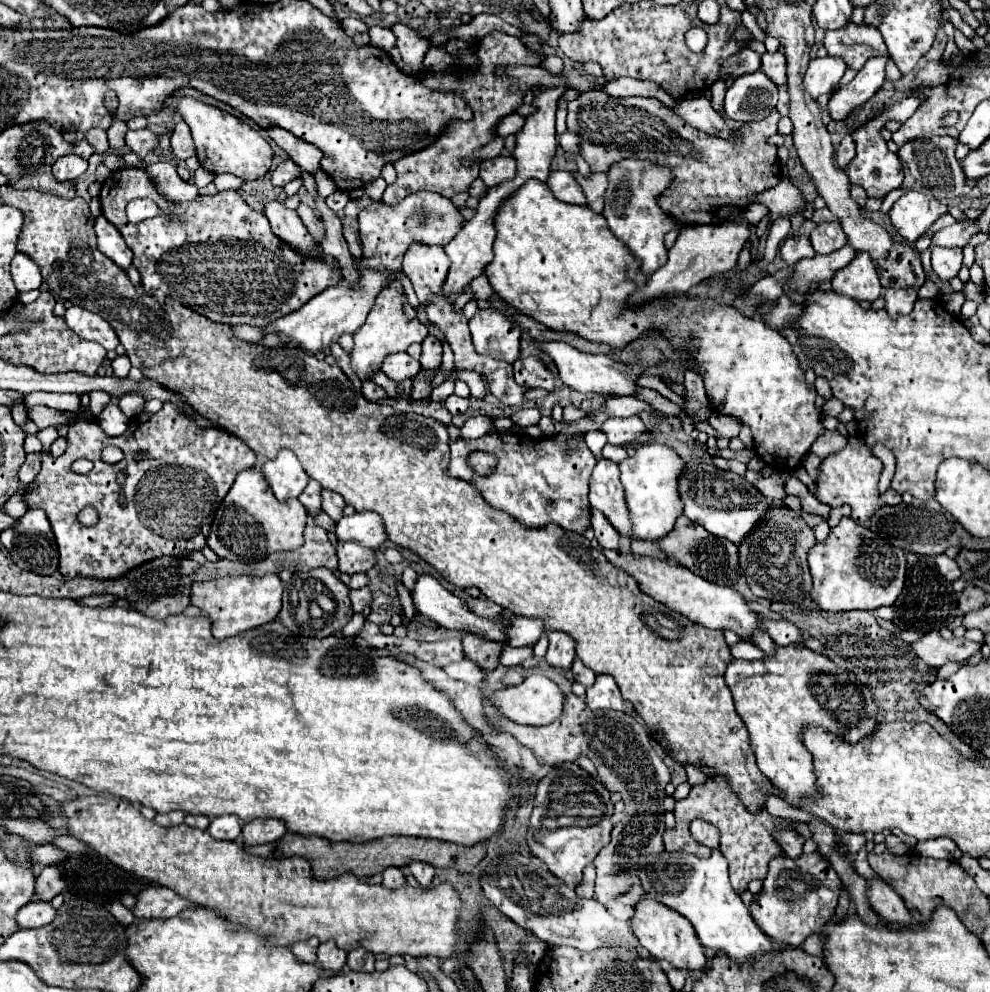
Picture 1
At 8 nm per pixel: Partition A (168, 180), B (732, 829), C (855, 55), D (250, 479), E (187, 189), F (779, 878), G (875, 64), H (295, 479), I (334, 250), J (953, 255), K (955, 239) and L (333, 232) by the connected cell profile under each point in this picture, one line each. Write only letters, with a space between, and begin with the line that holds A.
A E
B
C
D
F
G
H
I L
J
K

